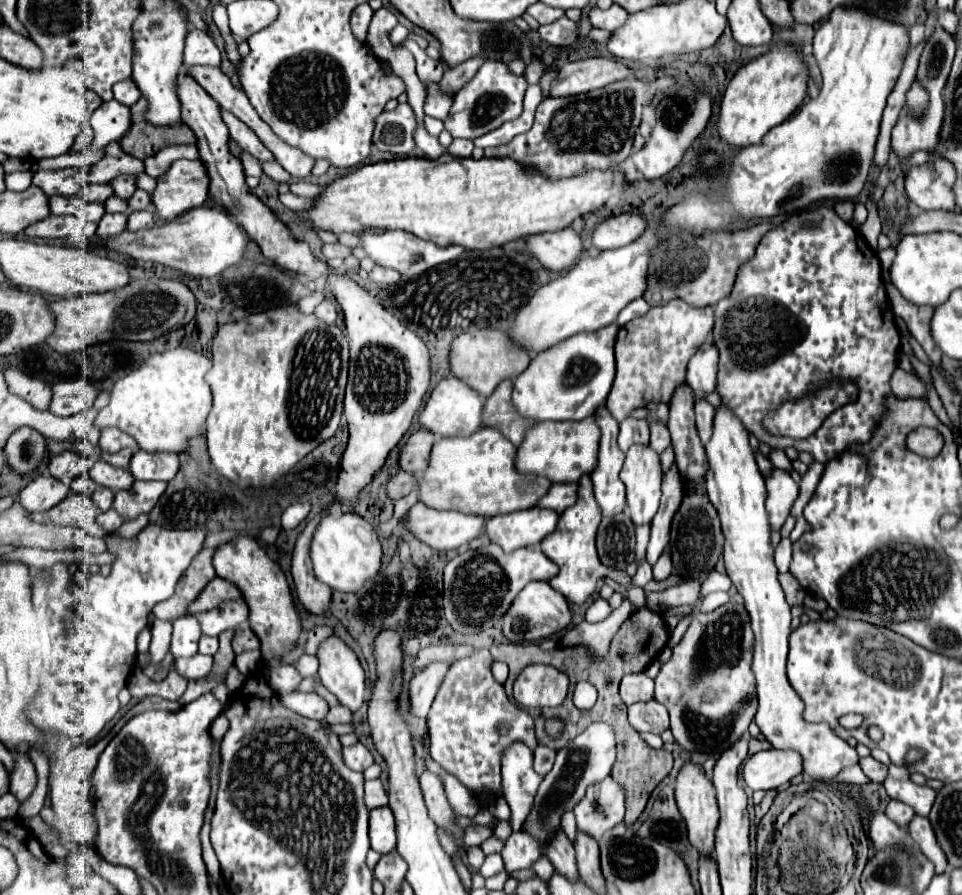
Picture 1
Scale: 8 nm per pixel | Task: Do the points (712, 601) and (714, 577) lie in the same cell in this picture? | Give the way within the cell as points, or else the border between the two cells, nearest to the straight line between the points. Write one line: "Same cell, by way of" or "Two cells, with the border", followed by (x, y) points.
Two cells, with the border (704, 597), (708, 596), (709, 594), (717, 593), (720, 591), (731, 592)

